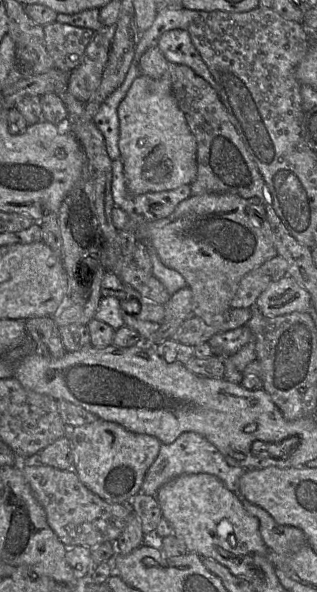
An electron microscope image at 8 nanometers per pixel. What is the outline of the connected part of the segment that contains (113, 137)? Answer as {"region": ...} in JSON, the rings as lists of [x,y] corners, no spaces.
{"region":[[[119,86],[101,104],[93,120],[103,134],[107,154],[111,160],[121,159],[119,151],[119,118],[117,109],[129,86]]]}

